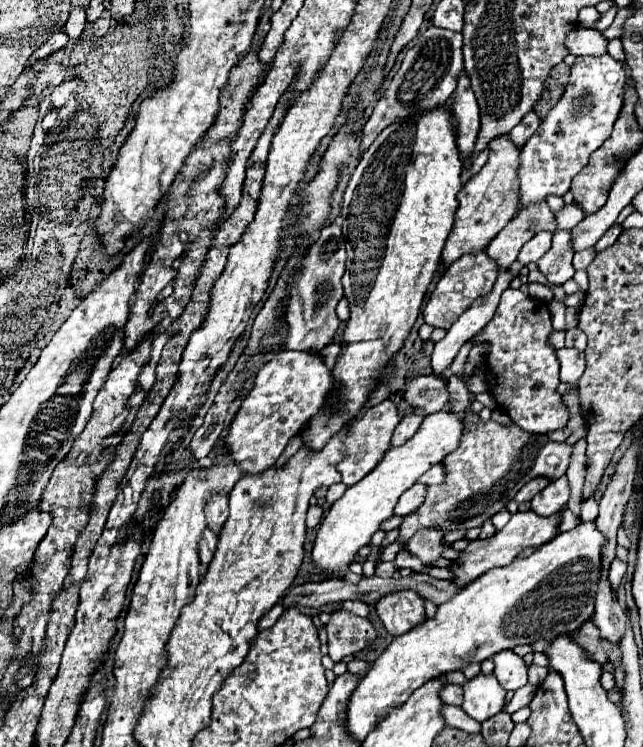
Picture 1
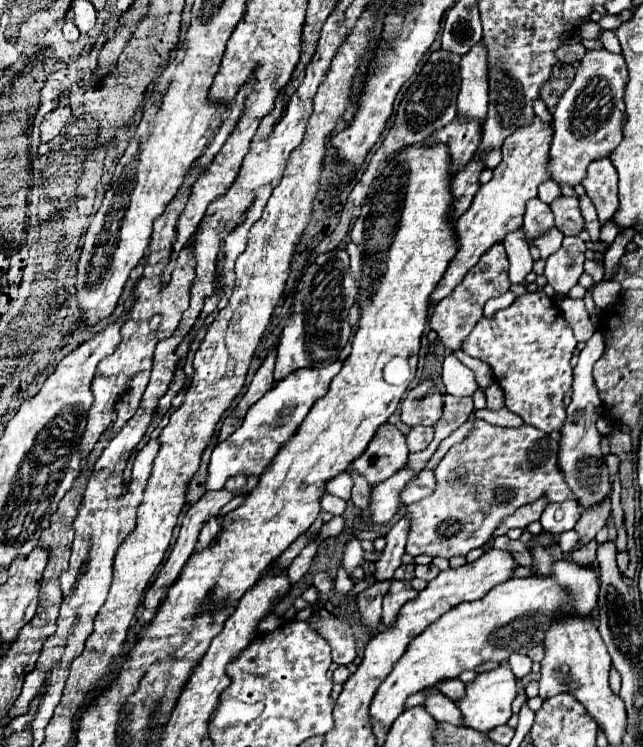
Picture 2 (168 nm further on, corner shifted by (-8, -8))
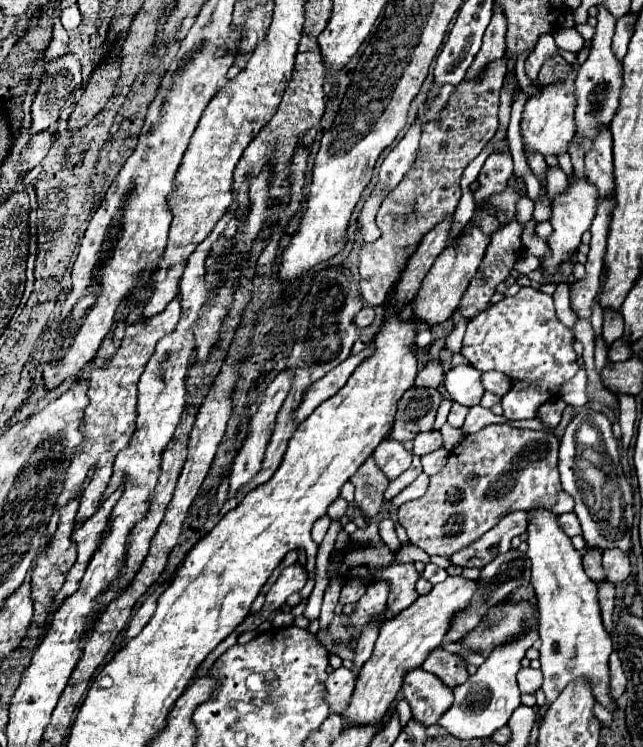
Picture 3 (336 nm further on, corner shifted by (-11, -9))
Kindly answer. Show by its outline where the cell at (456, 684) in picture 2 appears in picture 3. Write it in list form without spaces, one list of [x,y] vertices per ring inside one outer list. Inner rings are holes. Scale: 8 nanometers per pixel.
[[[443,647],[435,649],[427,661],[423,661],[421,669],[431,671],[433,675],[437,675],[449,689],[455,689],[457,685],[463,685],[467,681],[467,669],[465,669],[467,661],[461,659],[459,655],[453,655],[449,651],[445,651]]]

